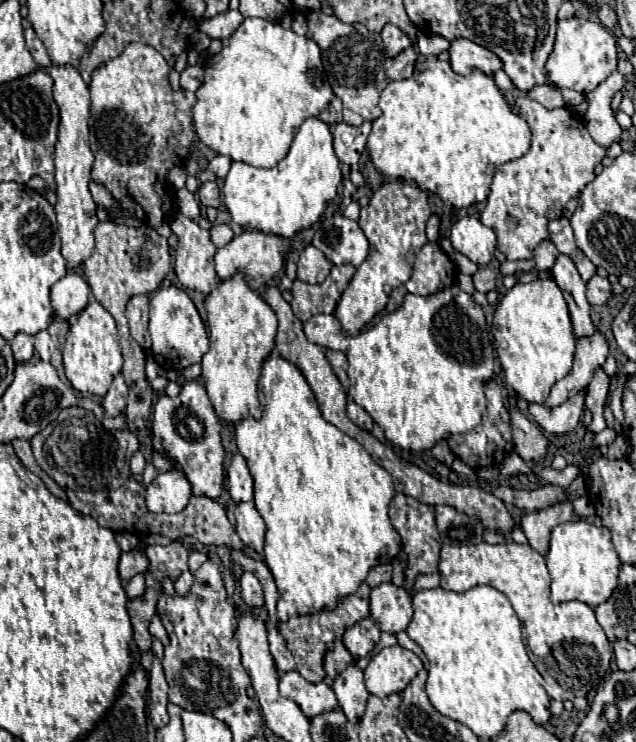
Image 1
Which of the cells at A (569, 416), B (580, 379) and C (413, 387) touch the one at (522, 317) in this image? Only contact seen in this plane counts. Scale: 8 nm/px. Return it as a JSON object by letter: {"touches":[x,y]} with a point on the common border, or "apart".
{"A":{"touches":[536,402]},"B":{"touches":[563,376]},"C":{"touches":[494,352]}}

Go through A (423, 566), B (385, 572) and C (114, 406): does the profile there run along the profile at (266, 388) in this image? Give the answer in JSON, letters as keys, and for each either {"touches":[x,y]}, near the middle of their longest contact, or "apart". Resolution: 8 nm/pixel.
{"A":{"touches":[392,523]},"B":{"touches":[375,566]},"C":"apart"}

